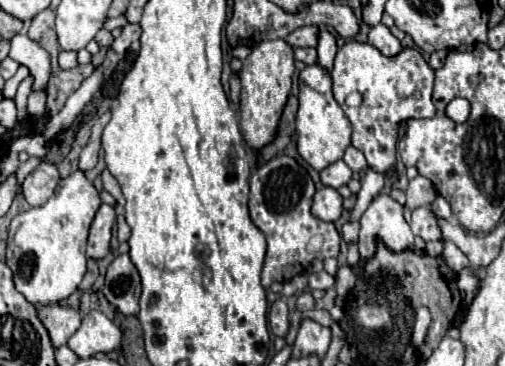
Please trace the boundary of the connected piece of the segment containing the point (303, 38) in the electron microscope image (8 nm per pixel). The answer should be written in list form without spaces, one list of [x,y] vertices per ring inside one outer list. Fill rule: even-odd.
[[[302,26],[302,28],[296,28],[294,32],[290,32],[290,36],[286,40],[292,46],[300,46],[300,48],[316,46],[318,44],[318,32],[320,32],[318,26]]]

